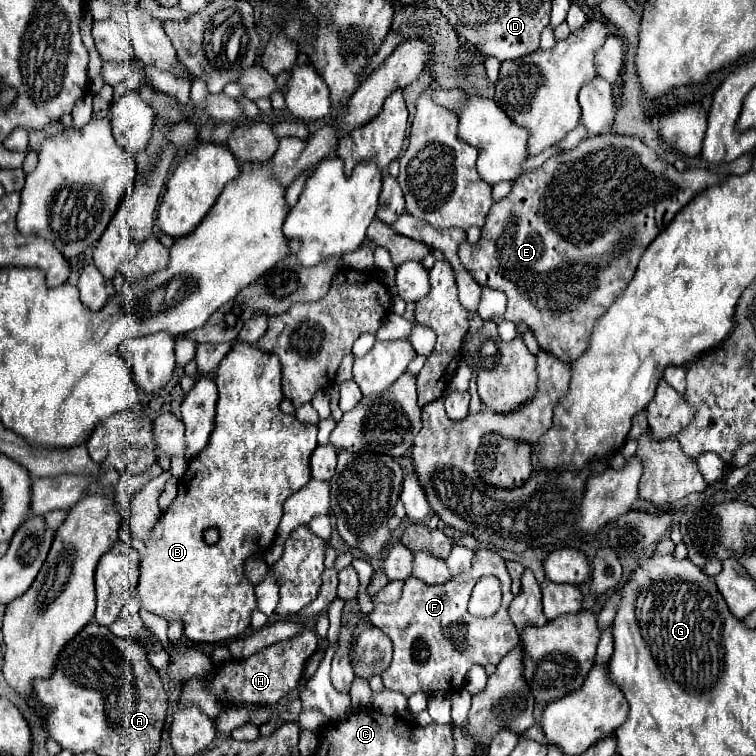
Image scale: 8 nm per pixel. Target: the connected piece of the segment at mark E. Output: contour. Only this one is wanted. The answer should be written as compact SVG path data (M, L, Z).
M594 135L594 137L588 137L588 139L580 141L580 145L576 149L558 153L558 155L550 157L540 169L536 169L532 173L526 173L520 179L516 179L512 183L512 191L502 201L498 201L498 203L494 203L490 207L490 213L488 213L486 225L482 229L480 241L476 245L468 245L468 243L460 245L460 261L480 285L488 285L492 289L498 289L498 291L506 293L506 297L508 297L506 319L508 321L526 323L530 327L530 331L534 333L540 349L544 349L546 353L554 355L556 359L560 359L564 363L572 363L588 347L588 337L590 337L590 331L592 331L596 319L606 313L606 309L616 301L616 297L624 291L628 281L634 277L636 265L638 265L640 255L644 253L644 249L672 223L672 219L680 213L680 209L686 207L696 195L700 195L702 191L706 191L712 185L724 183L726 179L728 179L728 175L714 173L714 171L700 169L700 167L688 167L686 171L680 173L672 165L668 165L662 159L658 159L658 155L650 147L646 147L638 137Z

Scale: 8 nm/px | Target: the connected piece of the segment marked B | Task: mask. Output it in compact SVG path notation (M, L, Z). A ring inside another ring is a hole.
M236 341L218 365L214 381L218 385L218 405L210 443L200 455L190 459L188 471L178 481L174 503L152 525L150 539L140 557L138 579L142 607L166 621L180 621L186 639L192 643L226 643L240 637L250 627L250 617L258 603L254 585L244 575L244 565L252 557L266 557L282 519L282 503L310 481L310 457L318 447L316 425L304 425L294 415L284 415L280 411L284 395L278 357ZM210 527L220 531L216 545L206 545L202 539L202 533Z

